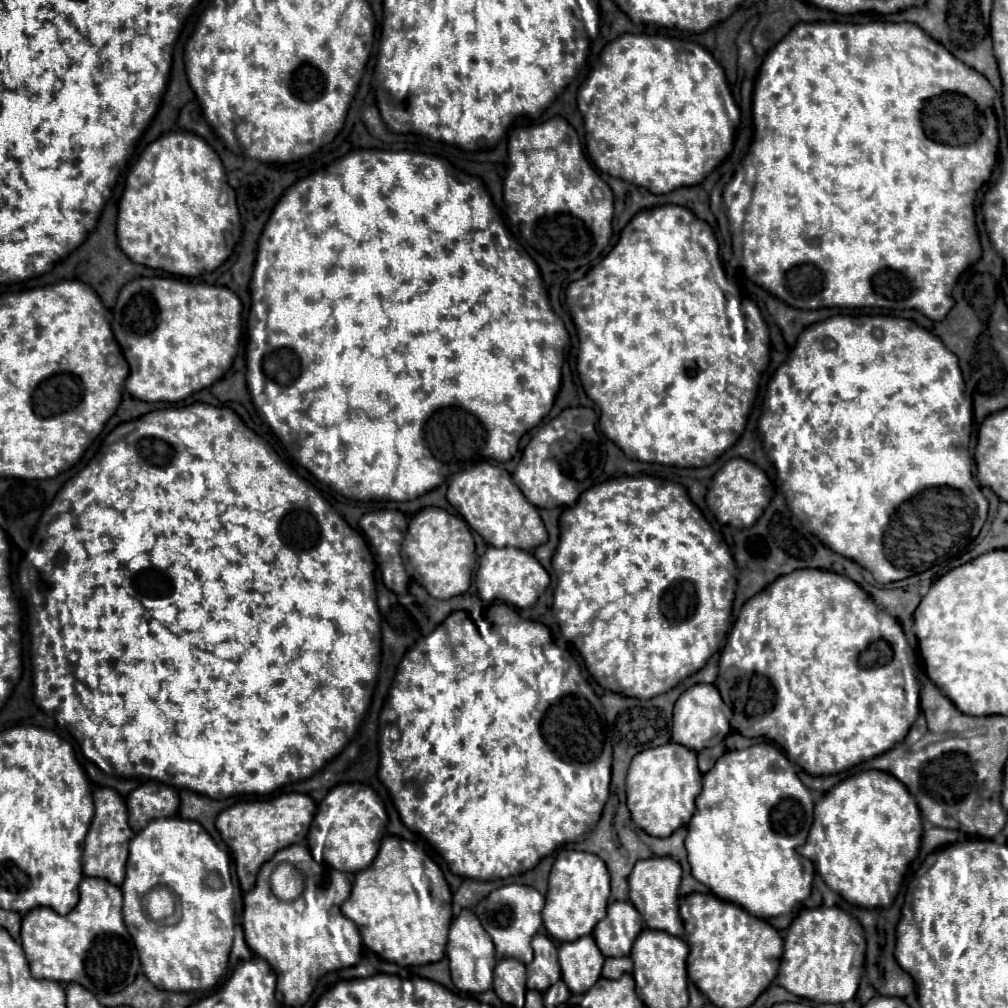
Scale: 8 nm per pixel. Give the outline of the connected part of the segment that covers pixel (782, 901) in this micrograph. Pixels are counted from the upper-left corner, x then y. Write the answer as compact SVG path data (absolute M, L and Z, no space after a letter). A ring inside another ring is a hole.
M757 743L743 751L723 753L715 767L703 775L703 791L697 797L697 813L689 821L685 849L693 877L717 897L743 907L759 919L779 917L811 895L815 865L797 853L813 823L813 797L801 783L795 765L773 743Z

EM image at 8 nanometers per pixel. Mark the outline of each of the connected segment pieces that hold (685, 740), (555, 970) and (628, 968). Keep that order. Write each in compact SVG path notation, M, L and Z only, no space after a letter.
M695 685L681 693L673 709L673 735L671 739L691 751L701 751L707 747L715 747L725 739L731 731L729 719L725 713L725 703L715 685Z
M543 933L533 937L531 947L533 947L535 957L527 965L527 989L535 989L535 991L543 993L553 983L557 983L561 979L561 969L559 969L559 961L557 961L557 947Z
M613 957L613 959L605 959L603 965L603 977L605 979L619 979L625 973L633 971L633 961L629 957Z

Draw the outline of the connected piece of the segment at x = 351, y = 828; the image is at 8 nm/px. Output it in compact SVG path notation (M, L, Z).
M345 783L329 791L318 804L318 810L308 834L308 843L313 858L318 863L327 863L335 869L357 873L373 863L379 851L383 823L371 809L379 809L377 793L361 783Z

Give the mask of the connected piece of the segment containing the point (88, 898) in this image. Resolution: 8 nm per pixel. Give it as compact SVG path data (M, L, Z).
M85 877L79 885L79 902L77 907L69 915L57 915L49 907L37 907L29 911L22 918L21 923L21 945L25 951L25 957L31 967L31 975L35 979L49 979L57 983L79 983L91 993L119 993L127 985L133 983L135 975L139 973L139 961L135 957L131 937L125 929L123 915L123 895L121 889L111 885L105 879L97 877Z

